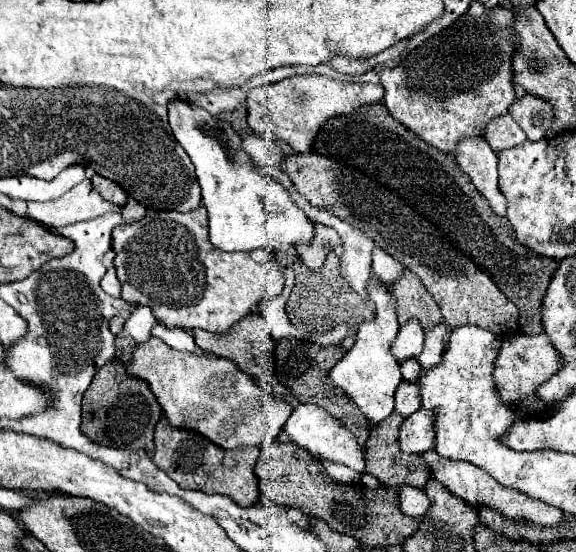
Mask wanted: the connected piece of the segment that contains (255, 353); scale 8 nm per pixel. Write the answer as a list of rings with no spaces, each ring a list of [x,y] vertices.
[[[250,313],[248,317],[244,317],[244,321],[238,321],[230,329],[230,333],[226,333],[224,337],[216,337],[214,333],[204,333],[202,329],[196,329],[194,331],[194,341],[202,351],[208,351],[208,353],[214,353],[218,357],[230,359],[232,363],[236,363],[236,367],[240,371],[258,379],[258,383],[266,391],[272,391],[272,395],[278,395],[278,397],[286,399],[288,389],[282,387],[274,377],[274,343],[272,343],[272,337],[270,337],[270,327],[268,327],[266,319],[260,317],[260,313]]]

